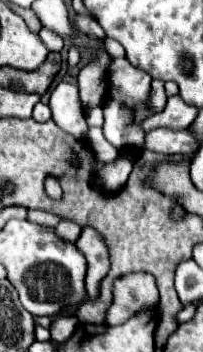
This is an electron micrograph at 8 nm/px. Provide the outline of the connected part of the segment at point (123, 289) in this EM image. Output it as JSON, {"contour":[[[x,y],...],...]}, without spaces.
{"contour":[[[129,273],[119,277],[115,281],[113,295],[113,305],[109,307],[106,318],[109,326],[121,325],[129,317],[137,315],[137,311],[143,311],[145,307],[157,309],[159,305],[159,291],[155,279],[143,273]]]}

